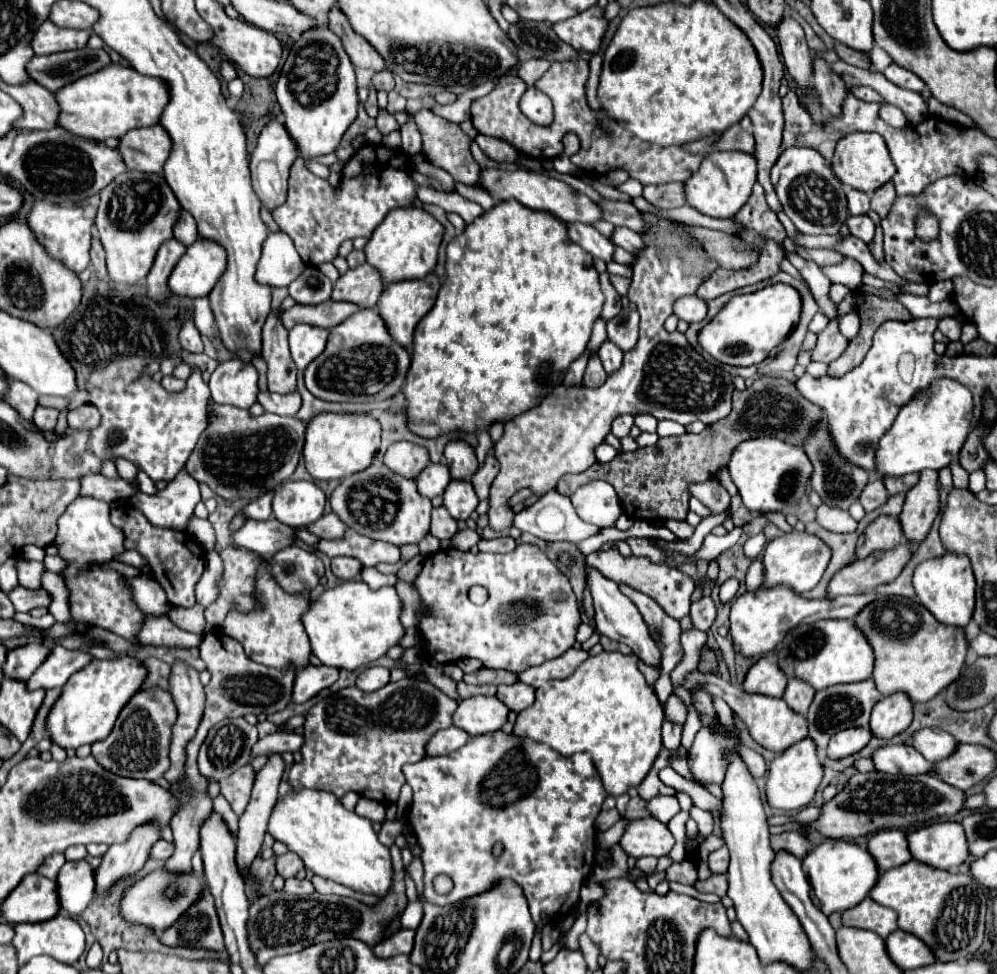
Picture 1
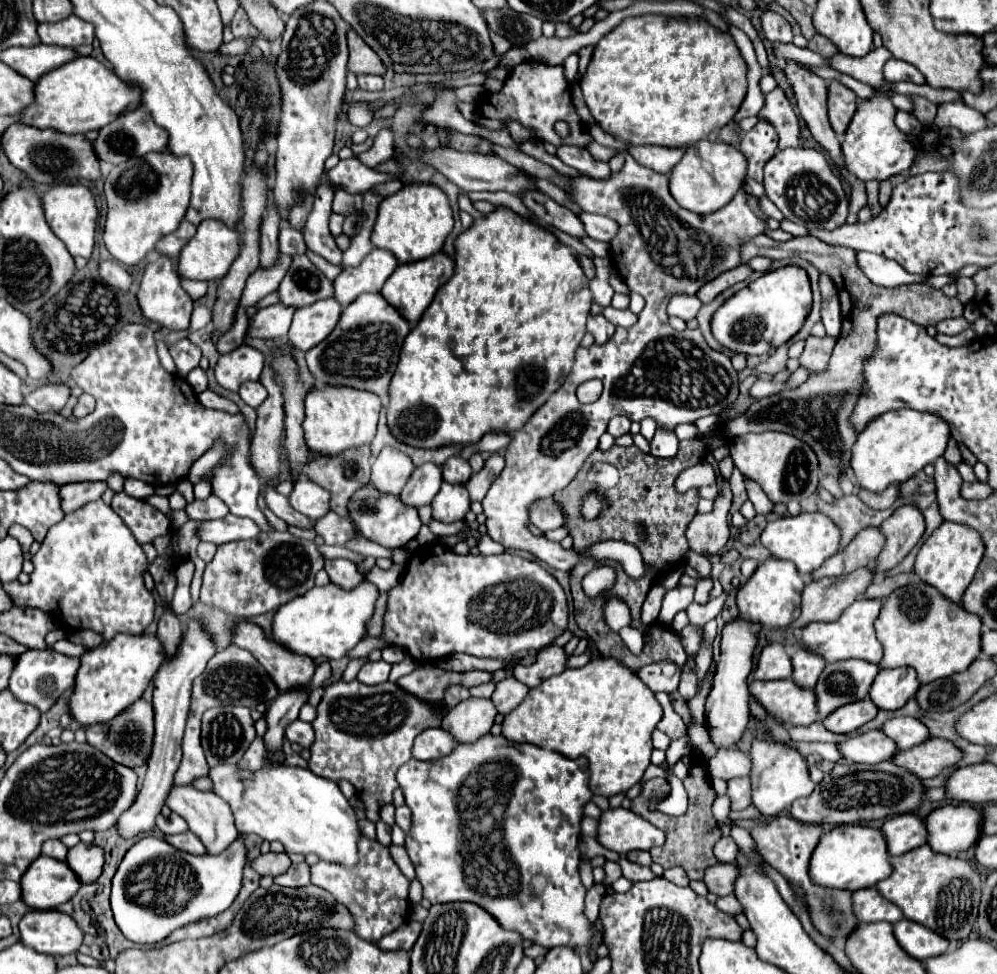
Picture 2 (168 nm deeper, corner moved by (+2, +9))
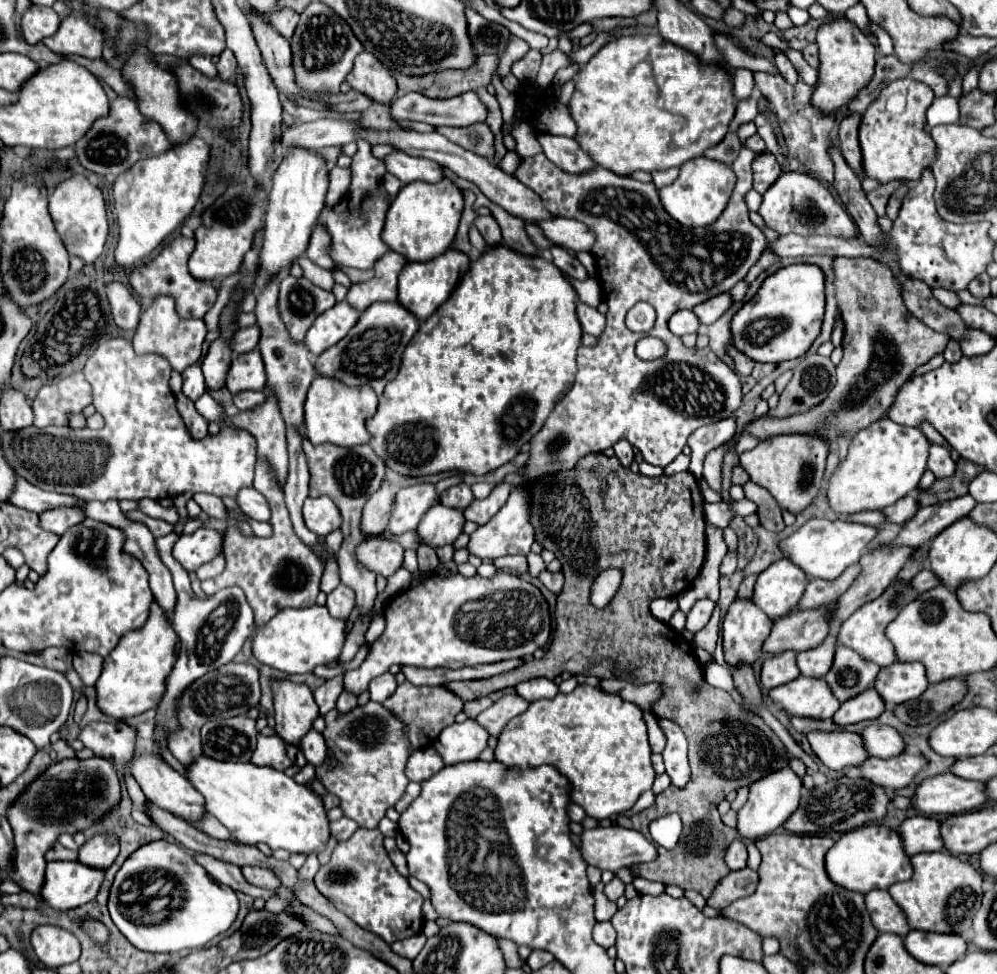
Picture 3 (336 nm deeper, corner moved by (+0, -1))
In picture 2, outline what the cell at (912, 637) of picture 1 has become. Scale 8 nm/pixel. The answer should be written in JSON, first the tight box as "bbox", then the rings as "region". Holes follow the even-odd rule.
{"bbox":[875,581,981,685],"region":[[[911,581],[895,589],[895,593],[883,601],[875,629],[883,645],[879,669],[913,667],[921,685],[967,669],[981,651],[981,619],[957,603],[947,601],[935,587],[923,581]]]}

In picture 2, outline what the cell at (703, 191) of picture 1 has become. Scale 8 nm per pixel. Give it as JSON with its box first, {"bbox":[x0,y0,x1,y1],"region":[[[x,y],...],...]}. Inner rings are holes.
{"bbox":[669,139,747,213],"region":[[[701,139],[699,143],[691,145],[683,159],[673,167],[669,189],[675,201],[695,213],[713,213],[721,207],[725,207],[731,197],[743,187],[743,181],[747,177],[747,159],[739,149],[731,143],[709,143],[707,139]]]}

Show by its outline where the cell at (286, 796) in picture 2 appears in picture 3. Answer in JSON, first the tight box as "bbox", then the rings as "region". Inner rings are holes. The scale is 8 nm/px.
{"bbox":[185,755,329,855],"region":[[[199,755],[191,765],[185,765],[189,783],[203,795],[205,811],[215,815],[241,843],[267,843],[273,851],[287,849],[289,853],[309,855],[321,851],[329,841],[329,819],[317,795],[307,785],[295,783],[281,771],[257,767],[249,763],[221,763]]]}

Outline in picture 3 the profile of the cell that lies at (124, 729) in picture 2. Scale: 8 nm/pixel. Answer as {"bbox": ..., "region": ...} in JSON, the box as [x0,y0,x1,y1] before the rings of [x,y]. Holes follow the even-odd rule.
{"bbox":[79,723,135,765],"region":[[[89,723],[81,729],[79,739],[101,757],[111,757],[125,765],[135,753],[135,729],[125,723]]]}

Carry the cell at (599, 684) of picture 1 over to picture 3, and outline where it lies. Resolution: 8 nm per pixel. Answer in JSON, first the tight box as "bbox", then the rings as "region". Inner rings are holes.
{"bbox":[495,685,655,821],"region":[[[577,685],[569,695],[559,693],[553,699],[533,701],[523,715],[517,715],[503,727],[495,747],[495,761],[503,763],[505,767],[519,769],[553,765],[569,781],[571,801],[581,805],[587,817],[597,821],[629,811],[637,803],[639,795],[651,789],[655,779],[655,771],[651,767],[651,747],[647,741],[647,725],[643,721],[641,709],[635,703],[623,701],[617,695],[589,685]]]}

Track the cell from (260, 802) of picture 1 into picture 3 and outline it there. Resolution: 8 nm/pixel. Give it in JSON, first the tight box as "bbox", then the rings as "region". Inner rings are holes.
{"bbox":[109,839,239,953],"region":[[[165,839],[133,851],[117,871],[109,895],[109,913],[117,929],[133,947],[149,953],[203,947],[231,927],[237,911],[239,901],[235,891],[219,887],[193,855],[187,855],[185,847]]]}

